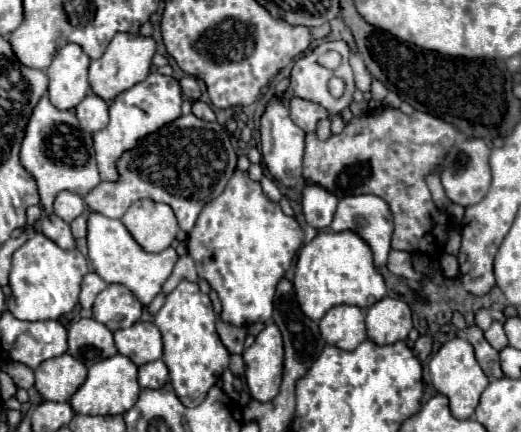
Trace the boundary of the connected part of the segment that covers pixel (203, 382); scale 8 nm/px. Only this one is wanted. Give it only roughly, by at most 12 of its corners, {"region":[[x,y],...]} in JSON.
{"region":[[186,280],[154,318],[184,406],[228,366],[208,294]]}

